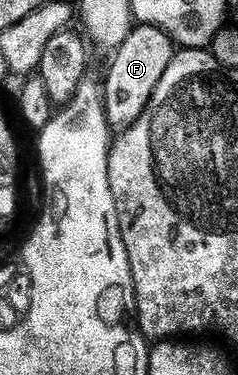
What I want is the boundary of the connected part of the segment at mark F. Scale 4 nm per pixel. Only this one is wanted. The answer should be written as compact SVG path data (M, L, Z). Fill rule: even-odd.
M152 24L131 25L129 32L119 46L113 47L110 67L106 70L106 79L101 79L102 107L106 113L106 122L115 131L121 132L133 124L136 116L144 112L168 60L176 52L176 44L163 30Z

